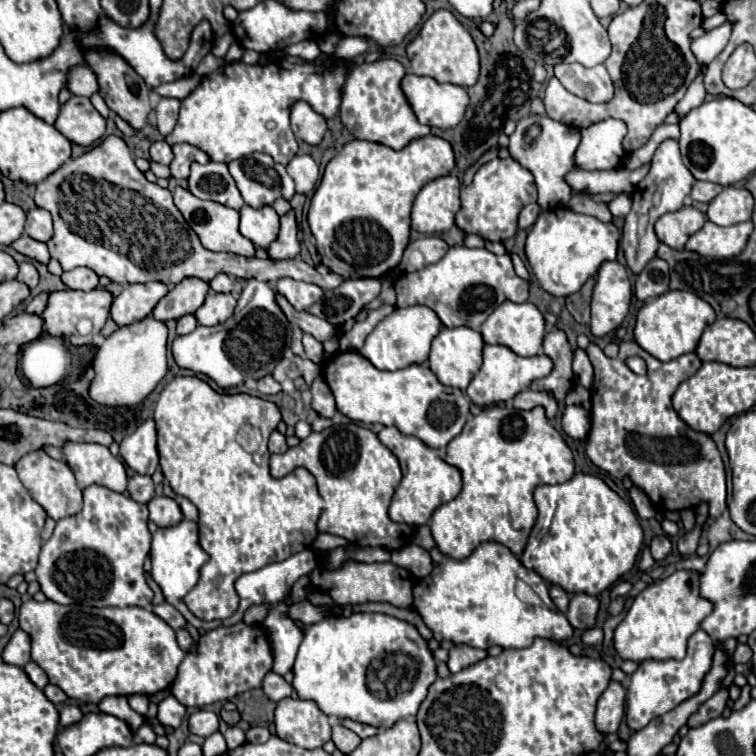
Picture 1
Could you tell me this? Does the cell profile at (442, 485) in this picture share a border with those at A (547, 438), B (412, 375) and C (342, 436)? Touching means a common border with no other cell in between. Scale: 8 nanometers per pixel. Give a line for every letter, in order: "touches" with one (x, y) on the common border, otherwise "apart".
A: touches (457, 494)
B: touches (412, 435)
C: touches (397, 486)

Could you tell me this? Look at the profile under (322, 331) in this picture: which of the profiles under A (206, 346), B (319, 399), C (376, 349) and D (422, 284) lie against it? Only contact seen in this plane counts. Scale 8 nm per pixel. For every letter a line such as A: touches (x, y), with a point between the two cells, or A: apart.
A: touches (278, 305)
B: apart
C: apart
D: apart

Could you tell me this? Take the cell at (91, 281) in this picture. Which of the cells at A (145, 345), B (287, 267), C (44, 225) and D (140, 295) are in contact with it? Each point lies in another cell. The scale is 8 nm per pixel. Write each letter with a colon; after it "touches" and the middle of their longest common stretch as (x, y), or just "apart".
A: apart
B: touches (84, 266)
C: apart
D: apart

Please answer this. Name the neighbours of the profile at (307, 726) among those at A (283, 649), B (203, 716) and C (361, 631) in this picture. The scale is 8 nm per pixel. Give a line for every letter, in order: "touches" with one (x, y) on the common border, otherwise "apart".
A: apart
B: apart
C: touches (316, 704)

